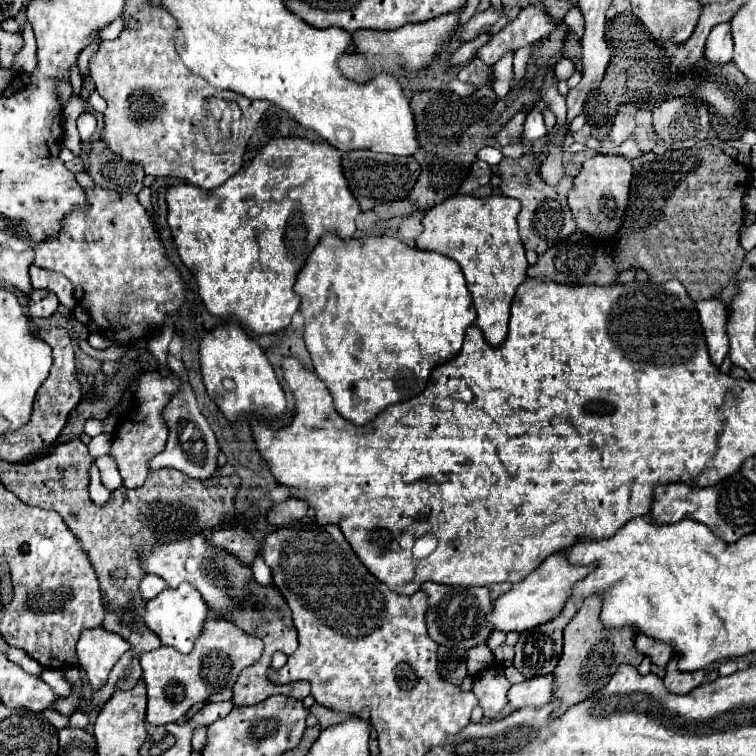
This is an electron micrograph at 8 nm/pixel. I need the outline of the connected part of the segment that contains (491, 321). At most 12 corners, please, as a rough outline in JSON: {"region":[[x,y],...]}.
{"region":[[457,194],[419,250],[459,262],[491,346],[527,278],[521,204]]}

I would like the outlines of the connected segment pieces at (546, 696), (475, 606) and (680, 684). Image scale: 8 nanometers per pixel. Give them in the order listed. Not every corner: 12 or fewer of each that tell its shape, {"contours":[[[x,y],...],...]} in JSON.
{"contours":[[[553,674],[511,686],[509,706],[543,706],[553,698]],[[425,582],[429,636],[447,648],[483,644],[489,588]],[[677,656],[667,664],[665,688],[687,694],[705,682],[707,670],[681,672]]]}

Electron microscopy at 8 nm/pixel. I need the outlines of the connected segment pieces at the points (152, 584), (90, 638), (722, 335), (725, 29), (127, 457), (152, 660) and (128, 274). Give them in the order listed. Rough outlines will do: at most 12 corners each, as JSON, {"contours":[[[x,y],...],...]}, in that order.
{"contours":[[[153,574],[141,580],[145,600],[155,598],[167,588],[163,578]],[[103,626],[87,628],[77,656],[91,688],[105,686],[131,644]],[[697,302],[709,358],[721,366],[729,352],[727,306]],[[717,24],[705,44],[713,64],[733,60],[729,24]],[[141,372],[137,408],[119,422],[109,456],[129,489],[163,452],[163,410],[181,378]],[[209,618],[191,654],[141,656],[147,722],[177,722],[263,652]],[[95,188],[35,266],[129,344],[183,304],[135,194]]]}

